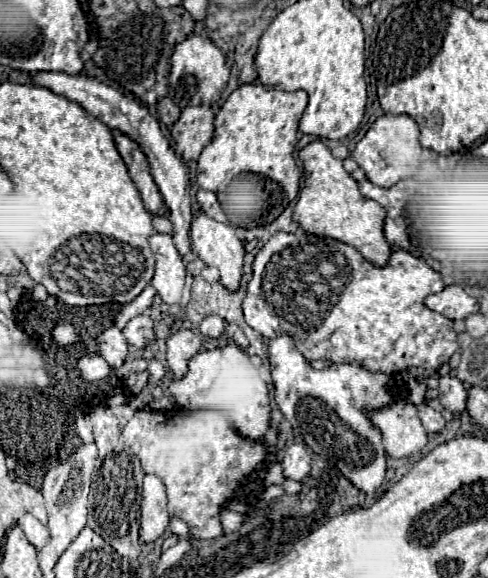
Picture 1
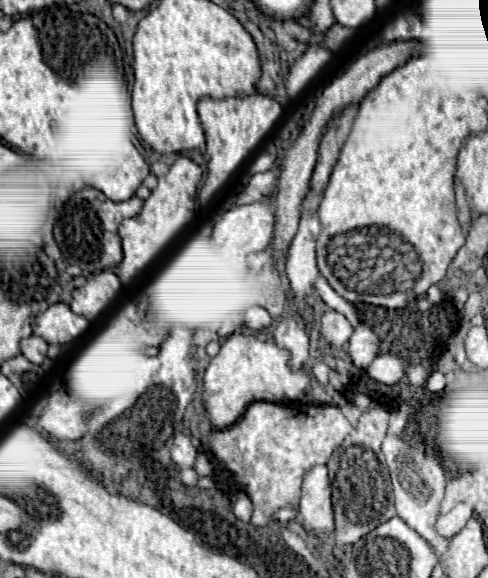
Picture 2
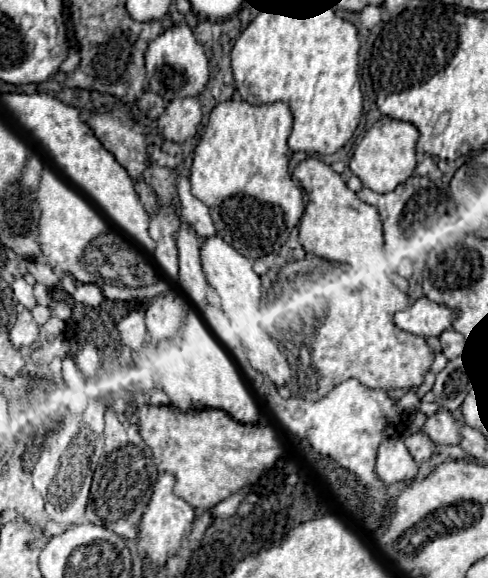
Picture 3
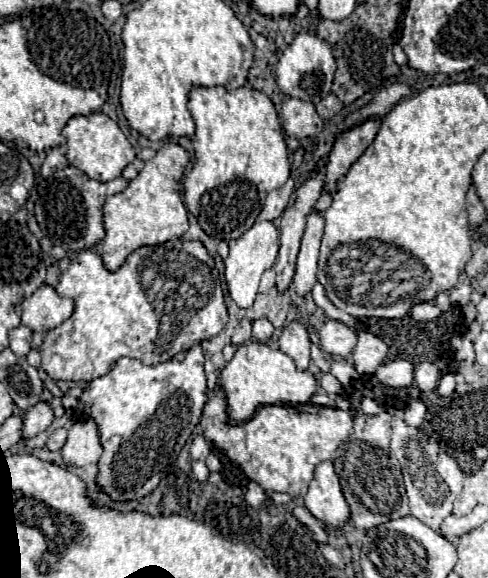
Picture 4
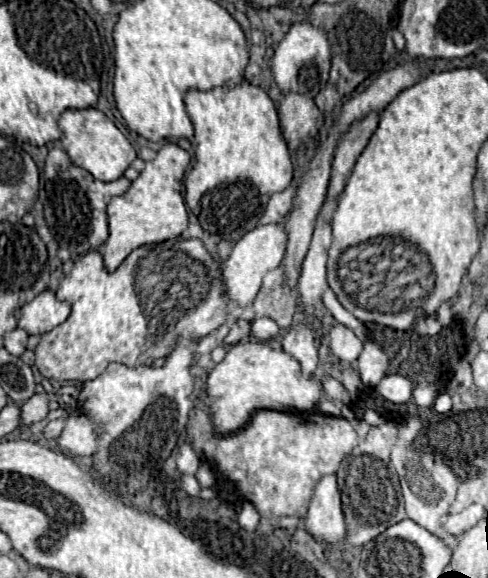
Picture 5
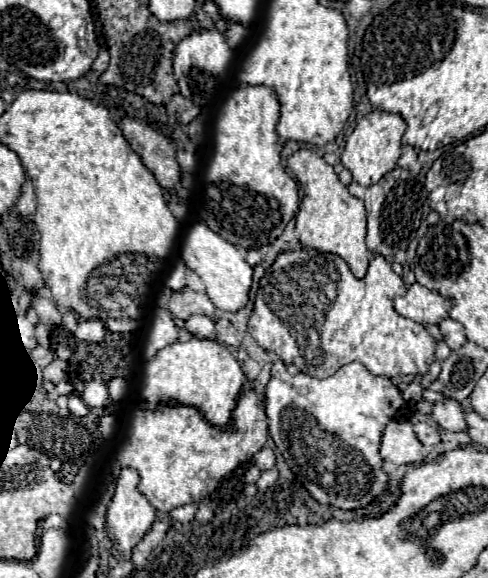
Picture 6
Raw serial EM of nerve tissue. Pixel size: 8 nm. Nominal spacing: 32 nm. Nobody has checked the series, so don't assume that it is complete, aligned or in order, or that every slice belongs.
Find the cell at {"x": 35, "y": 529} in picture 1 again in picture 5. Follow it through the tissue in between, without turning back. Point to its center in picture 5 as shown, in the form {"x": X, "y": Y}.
{"x": 455, "y": 525}

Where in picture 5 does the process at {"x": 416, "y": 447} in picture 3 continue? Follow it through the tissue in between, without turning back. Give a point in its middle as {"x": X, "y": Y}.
{"x": 55, "y": 429}

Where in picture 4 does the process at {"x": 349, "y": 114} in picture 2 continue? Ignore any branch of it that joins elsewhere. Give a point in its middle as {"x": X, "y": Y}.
{"x": 351, "y": 144}

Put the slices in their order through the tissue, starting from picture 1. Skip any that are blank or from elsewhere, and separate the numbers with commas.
1, 2, 5, 4, 6, 3

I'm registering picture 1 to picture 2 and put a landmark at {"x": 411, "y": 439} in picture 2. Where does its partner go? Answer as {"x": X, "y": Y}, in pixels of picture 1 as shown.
{"x": 70, "y": 443}

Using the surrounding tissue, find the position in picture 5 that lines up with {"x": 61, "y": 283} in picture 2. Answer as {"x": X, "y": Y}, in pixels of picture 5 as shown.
{"x": 50, "y": 269}

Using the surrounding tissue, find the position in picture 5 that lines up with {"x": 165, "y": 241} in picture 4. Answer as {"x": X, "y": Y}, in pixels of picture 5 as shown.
{"x": 163, "y": 241}

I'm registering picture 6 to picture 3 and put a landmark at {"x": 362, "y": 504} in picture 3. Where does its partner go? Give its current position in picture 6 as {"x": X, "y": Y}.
{"x": 370, "y": 483}

